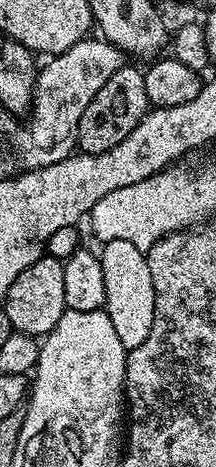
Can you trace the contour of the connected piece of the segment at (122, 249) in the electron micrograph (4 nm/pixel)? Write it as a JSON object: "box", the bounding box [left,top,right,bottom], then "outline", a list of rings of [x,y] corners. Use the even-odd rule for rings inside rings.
{"box":[99,239,155,350],"outline":[[[126,239],[105,242],[99,250],[103,280],[106,313],[112,320],[116,335],[126,350],[135,349],[147,339],[155,317],[155,292],[152,288],[152,275],[149,274],[146,254]]]}

